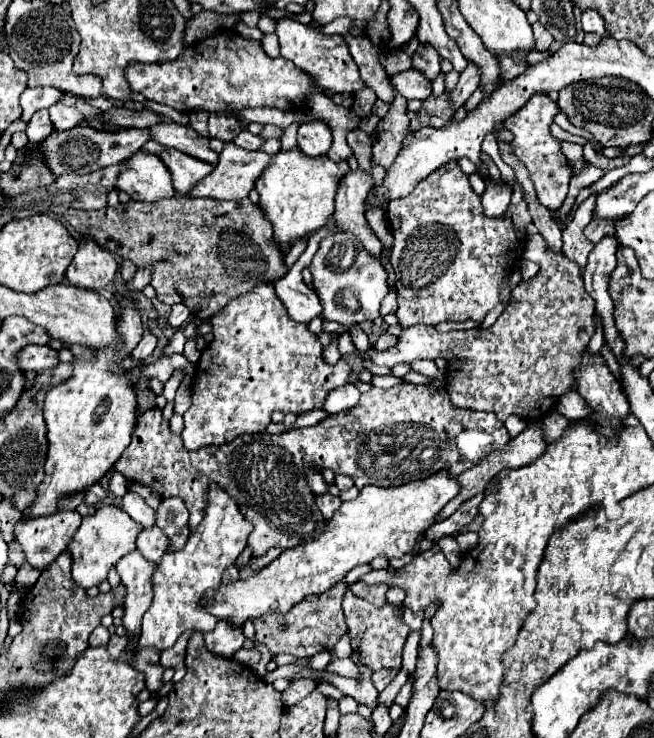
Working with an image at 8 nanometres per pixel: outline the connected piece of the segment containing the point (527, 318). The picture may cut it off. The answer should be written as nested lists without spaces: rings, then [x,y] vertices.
[[[533,234],[533,236],[527,238],[525,254],[529,254],[529,260],[539,262],[541,270],[539,270],[539,274],[537,274],[533,280],[521,282],[521,284],[515,288],[515,292],[513,292],[515,302],[497,318],[497,322],[495,322],[491,328],[487,328],[487,330],[477,330],[477,328],[473,328],[473,330],[463,330],[463,332],[439,334],[439,332],[437,332],[435,328],[431,328],[431,326],[411,326],[411,328],[405,328],[405,330],[401,332],[399,342],[397,342],[391,350],[385,350],[385,352],[377,352],[377,350],[375,350],[375,352],[373,352],[373,362],[375,362],[377,366],[393,368],[393,366],[397,366],[397,364],[401,364],[401,362],[445,358],[445,360],[449,362],[449,366],[447,366],[447,376],[451,379],[451,381],[447,381],[446,390],[449,396],[451,396],[451,402],[453,402],[455,406],[471,408],[471,410],[483,410],[483,412],[495,412],[499,420],[505,420],[509,414],[519,414],[523,420],[537,420],[537,418],[543,418],[547,412],[551,412],[551,408],[555,406],[555,402],[569,390],[569,386],[571,386],[571,382],[573,382],[573,372],[579,368],[579,362],[581,362],[581,358],[583,358],[583,352],[585,352],[585,348],[587,348],[591,336],[595,334],[595,302],[591,302],[591,296],[587,294],[587,290],[585,290],[585,286],[583,286],[581,268],[579,268],[575,262],[567,260],[563,254],[551,254],[551,252],[545,248],[545,242],[543,242],[543,238],[541,238],[539,234]]]

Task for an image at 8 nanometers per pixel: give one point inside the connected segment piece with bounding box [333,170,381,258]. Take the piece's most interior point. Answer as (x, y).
(349, 216)

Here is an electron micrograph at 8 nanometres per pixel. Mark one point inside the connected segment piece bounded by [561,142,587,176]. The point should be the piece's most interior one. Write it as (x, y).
(574, 152)

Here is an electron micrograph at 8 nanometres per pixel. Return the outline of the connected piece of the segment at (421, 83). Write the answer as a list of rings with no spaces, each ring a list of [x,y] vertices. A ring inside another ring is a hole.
[[[409,68],[405,72],[399,72],[391,78],[391,84],[397,92],[401,92],[407,100],[425,100],[433,94],[431,90],[431,80],[423,78],[423,74],[419,74],[419,70]]]

